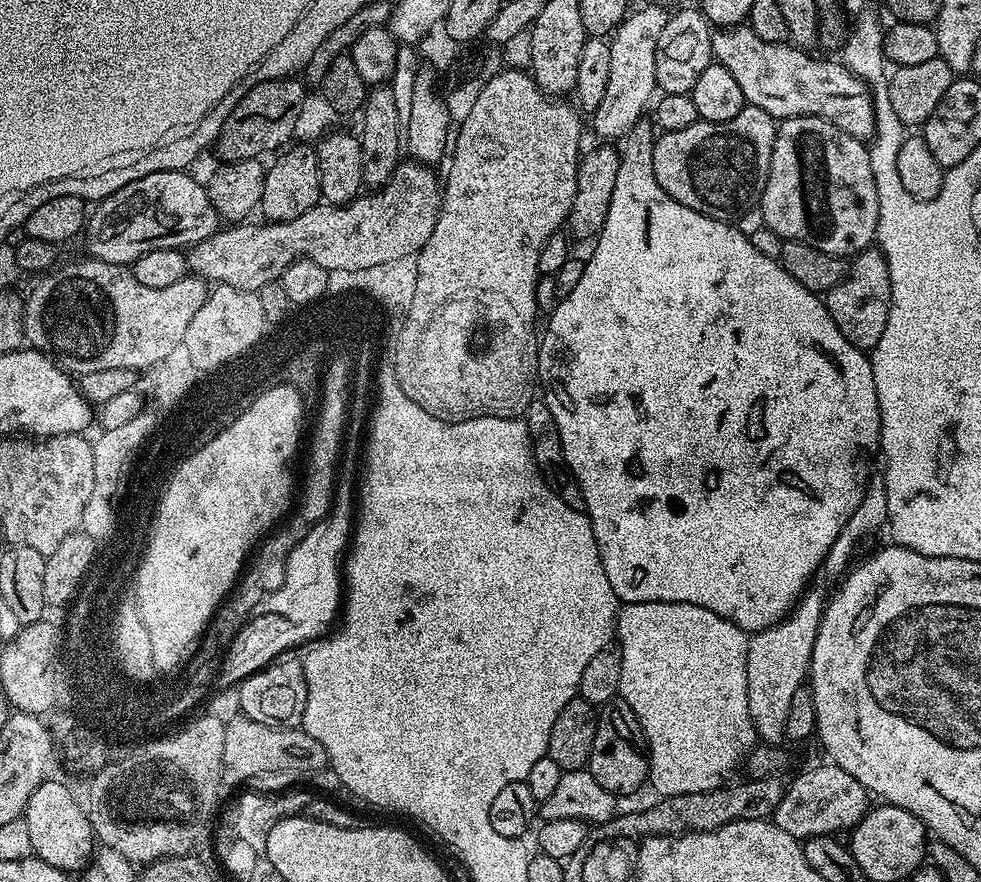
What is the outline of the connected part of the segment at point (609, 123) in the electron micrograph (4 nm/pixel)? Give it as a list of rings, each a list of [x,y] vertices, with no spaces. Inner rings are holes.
[[[648,4],[645,8],[629,11],[610,36],[610,82],[602,102],[591,113],[592,128],[601,136],[601,141],[616,142],[627,136],[628,131],[645,119],[647,110],[653,103],[656,87],[656,51],[662,26],[666,26],[669,9]]]

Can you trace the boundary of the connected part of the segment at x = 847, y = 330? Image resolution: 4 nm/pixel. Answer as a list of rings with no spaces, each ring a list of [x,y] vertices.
[[[869,246],[851,257],[843,278],[823,297],[830,318],[834,318],[834,326],[842,330],[842,338],[865,354],[878,346],[878,338],[882,338],[882,330],[886,330],[891,301],[890,270],[883,252],[876,246]]]

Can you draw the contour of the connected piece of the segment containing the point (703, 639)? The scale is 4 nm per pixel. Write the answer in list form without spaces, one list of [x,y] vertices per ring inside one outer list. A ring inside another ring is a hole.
[[[634,602],[625,604],[616,614],[616,634],[620,657],[622,658],[622,682],[619,699],[634,710],[634,718],[638,718],[638,726],[642,726],[644,741],[648,744],[648,779],[647,783],[657,793],[657,797],[677,796],[678,794],[702,794],[721,787],[729,779],[728,776],[740,763],[749,759],[750,753],[758,743],[756,727],[750,718],[750,702],[746,686],[746,654],[748,653],[749,633],[739,628],[734,622],[714,614],[714,610],[706,610],[702,606],[694,606],[686,602]]]

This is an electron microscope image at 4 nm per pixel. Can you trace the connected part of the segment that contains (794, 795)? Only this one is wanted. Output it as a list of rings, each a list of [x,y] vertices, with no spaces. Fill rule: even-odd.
[[[825,762],[821,768],[812,768],[801,776],[796,776],[785,787],[784,797],[776,807],[774,822],[786,834],[798,841],[806,841],[812,836],[840,834],[840,831],[851,830],[857,822],[867,814],[870,807],[870,793],[867,788],[854,778],[854,774],[846,774],[837,764]]]

